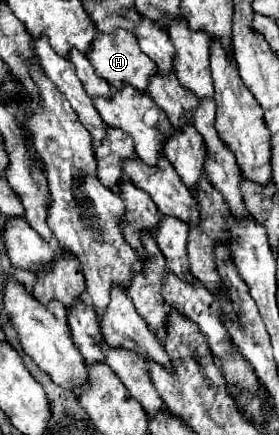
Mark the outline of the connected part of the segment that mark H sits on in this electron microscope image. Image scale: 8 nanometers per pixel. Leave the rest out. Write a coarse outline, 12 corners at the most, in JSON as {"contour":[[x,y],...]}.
{"contour":[[133,33],[99,35],[95,73],[117,91],[147,91],[157,65]]}

